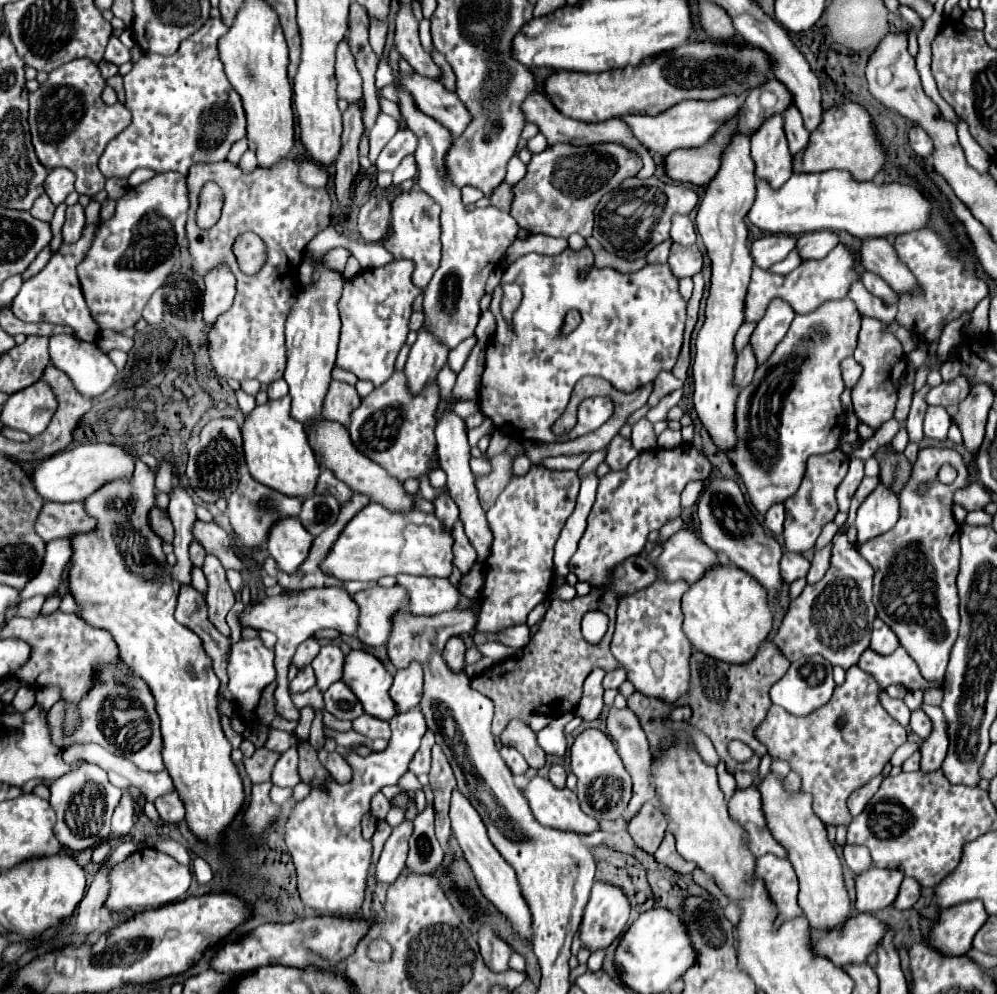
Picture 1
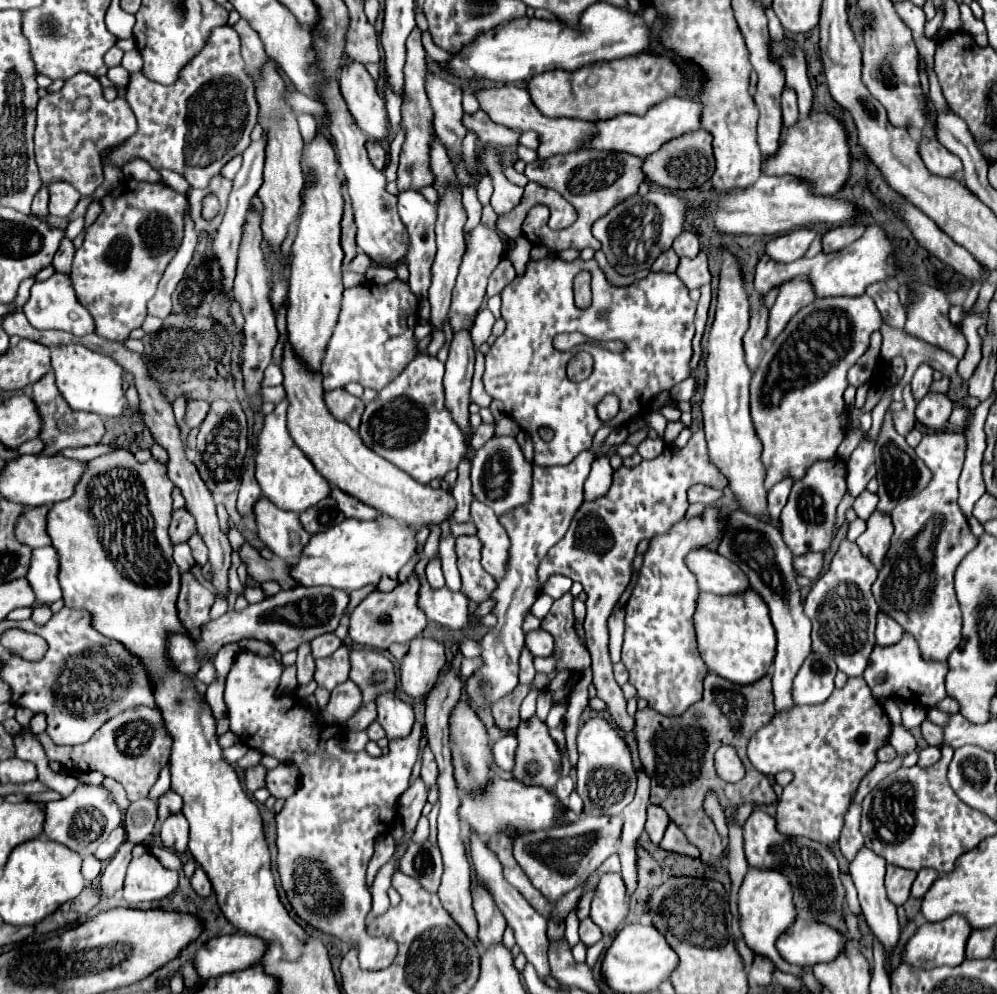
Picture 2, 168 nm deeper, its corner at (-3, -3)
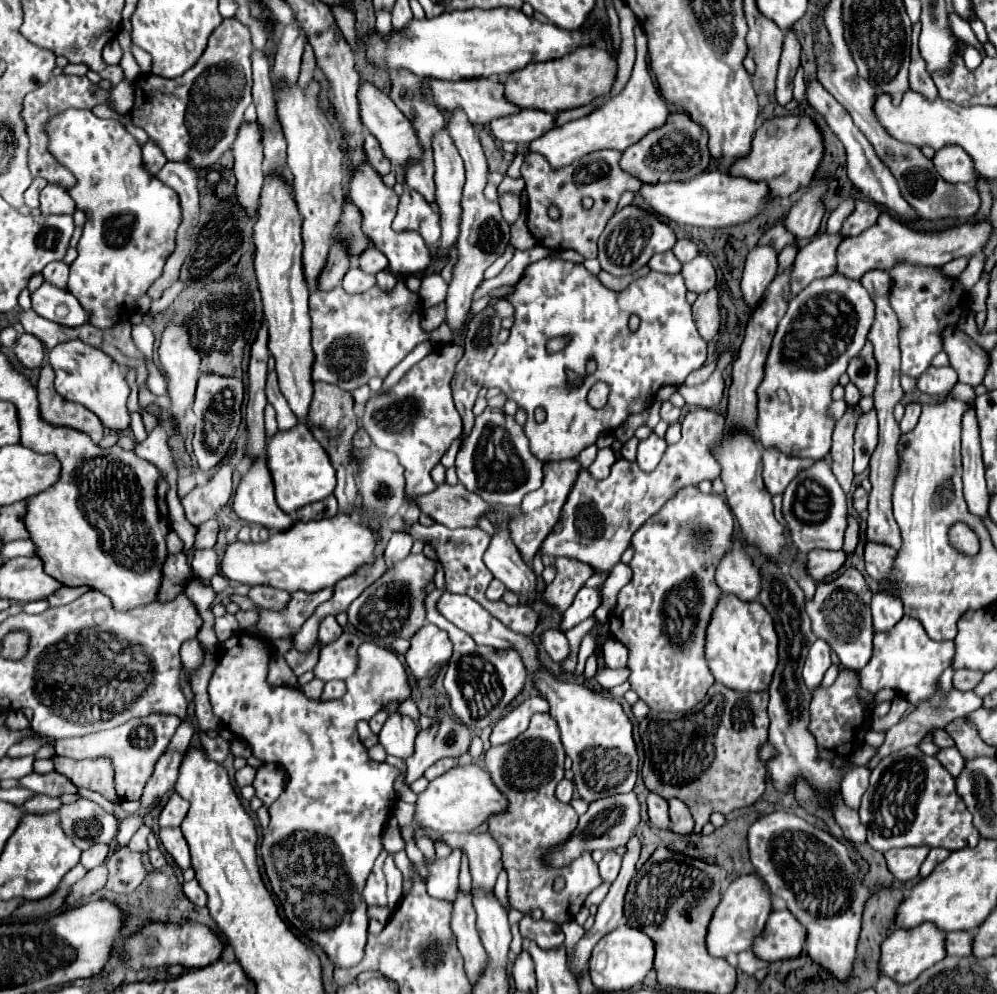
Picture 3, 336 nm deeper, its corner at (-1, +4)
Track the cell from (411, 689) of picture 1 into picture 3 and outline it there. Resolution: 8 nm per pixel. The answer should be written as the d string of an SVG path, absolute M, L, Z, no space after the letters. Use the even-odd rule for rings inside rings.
M424 625L412 639L406 653L406 665L414 679L434 675L452 655L452 641L448 633L436 625Z

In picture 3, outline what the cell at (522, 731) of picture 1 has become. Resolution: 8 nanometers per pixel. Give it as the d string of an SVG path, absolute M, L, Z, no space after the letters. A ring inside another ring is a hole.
M534 713L530 727L522 735L486 751L484 767L490 771L494 785L510 801L506 813L494 815L488 821L490 835L494 835L502 847L510 905L522 913L542 909L544 919L558 925L574 919L586 897L602 883L602 879L590 853L574 859L572 865L564 869L550 869L540 861L542 853L566 841L578 823L576 811L568 803L558 801L554 795L556 783L564 777L564 747L560 743L556 721L546 713Z

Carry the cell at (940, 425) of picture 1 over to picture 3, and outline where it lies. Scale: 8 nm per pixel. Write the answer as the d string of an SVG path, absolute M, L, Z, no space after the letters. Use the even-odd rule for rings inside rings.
M928 367L920 379L918 379L918 389L926 395L936 395L944 397L950 393L950 389L958 383L958 375L954 375L952 367Z

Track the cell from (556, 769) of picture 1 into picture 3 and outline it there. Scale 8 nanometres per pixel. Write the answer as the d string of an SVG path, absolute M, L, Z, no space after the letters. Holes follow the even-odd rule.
M562 779L562 781L558 783L558 787L556 787L556 797L558 797L560 801L564 801L564 803L570 803L572 795L574 795L574 785L572 785L572 781Z

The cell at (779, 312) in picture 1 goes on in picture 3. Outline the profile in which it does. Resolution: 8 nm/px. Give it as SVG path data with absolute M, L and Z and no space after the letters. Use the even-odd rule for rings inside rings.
M824 233L798 251L790 275L790 297L798 295L814 279L824 279L836 271L836 247L840 241L842 237L838 233Z

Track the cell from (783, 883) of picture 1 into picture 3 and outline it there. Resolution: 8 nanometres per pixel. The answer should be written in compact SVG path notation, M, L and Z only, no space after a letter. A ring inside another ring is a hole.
M756 873L740 875L730 883L726 893L722 895L718 909L714 911L706 937L708 953L714 957L726 957L728 951L740 953L752 949L752 943L762 933L770 913L772 913L772 895L766 891L766 885L758 879Z

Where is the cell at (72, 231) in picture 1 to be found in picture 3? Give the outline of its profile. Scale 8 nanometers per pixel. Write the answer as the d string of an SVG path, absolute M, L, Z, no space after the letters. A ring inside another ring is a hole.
M54 261L54 263L48 263L42 271L44 275L44 281L60 287L60 289L66 289L66 281L68 281L68 265L64 261Z

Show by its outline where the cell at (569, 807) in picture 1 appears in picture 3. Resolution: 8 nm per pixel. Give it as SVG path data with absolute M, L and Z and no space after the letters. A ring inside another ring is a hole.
M456 765L438 779L430 781L428 789L418 795L416 803L416 825L420 827L430 827L440 833L450 833L450 831L460 831L468 833L482 823L486 823L492 815L498 815L506 811L506 797L500 795L498 787L494 787L494 781L490 779L490 773L482 769L480 765Z

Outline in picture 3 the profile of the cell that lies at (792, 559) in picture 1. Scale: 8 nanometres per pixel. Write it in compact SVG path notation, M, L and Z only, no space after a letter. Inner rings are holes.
M826 549L810 551L810 555L806 555L806 571L814 581L822 581L834 571L838 571L844 559L846 559L844 551L826 551Z

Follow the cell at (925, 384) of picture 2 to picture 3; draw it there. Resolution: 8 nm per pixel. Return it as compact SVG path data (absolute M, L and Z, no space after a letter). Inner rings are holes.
M898 265L890 271L894 279L890 291L890 303L900 319L900 349L902 349L902 373L910 377L922 375L930 361L942 351L940 333L948 323L956 323L964 313L966 293L956 279L944 279L938 267L914 267Z

